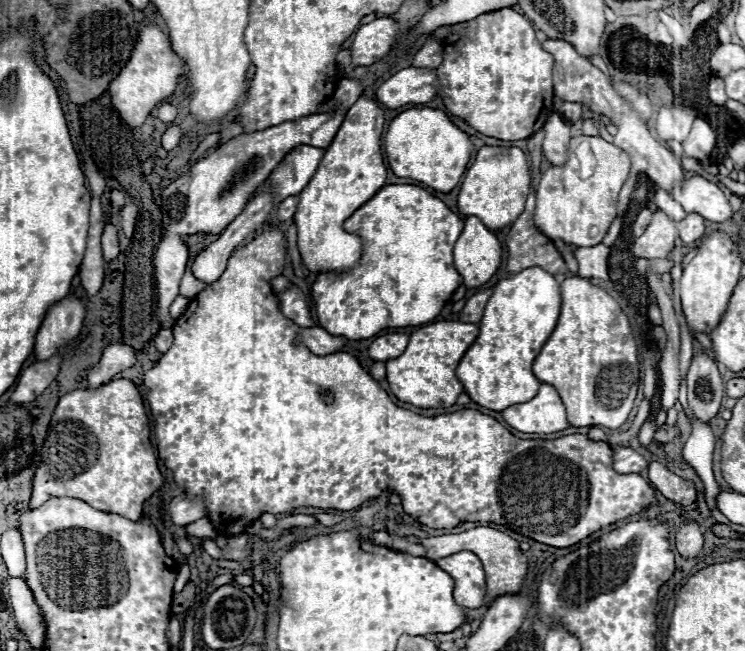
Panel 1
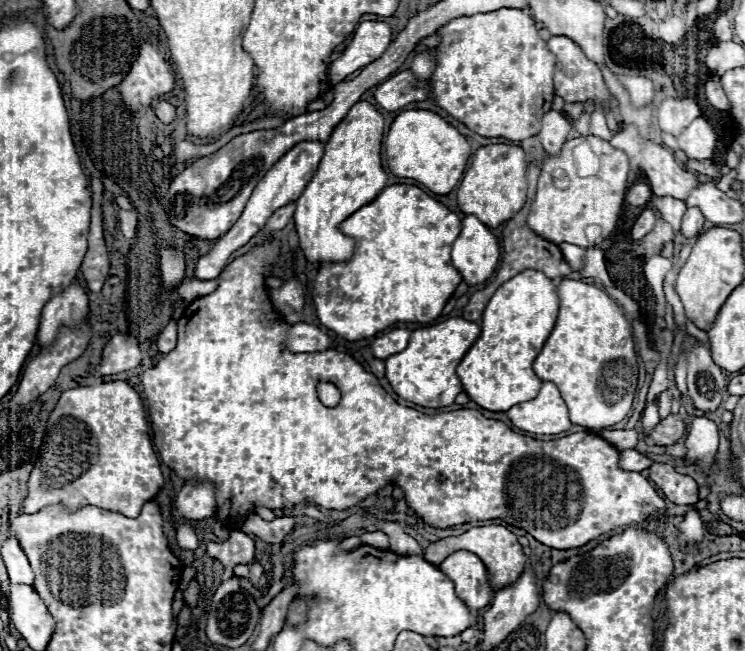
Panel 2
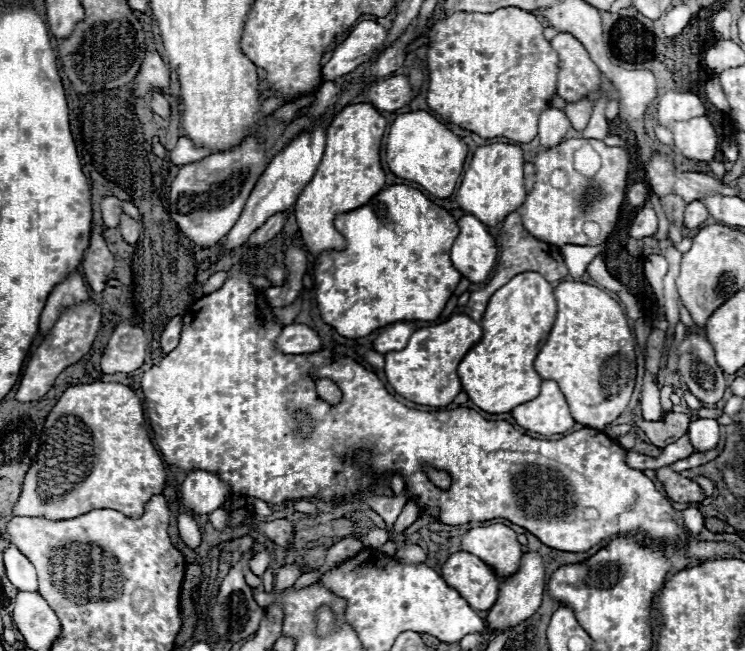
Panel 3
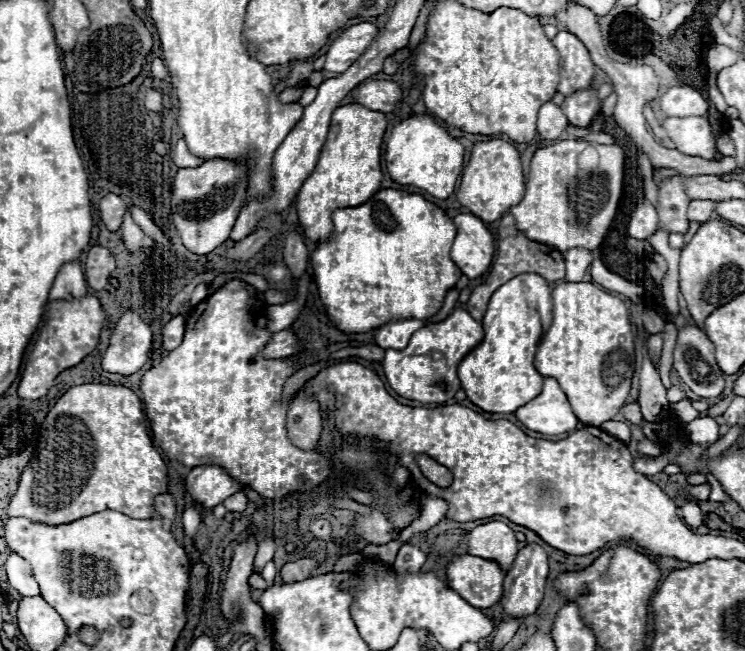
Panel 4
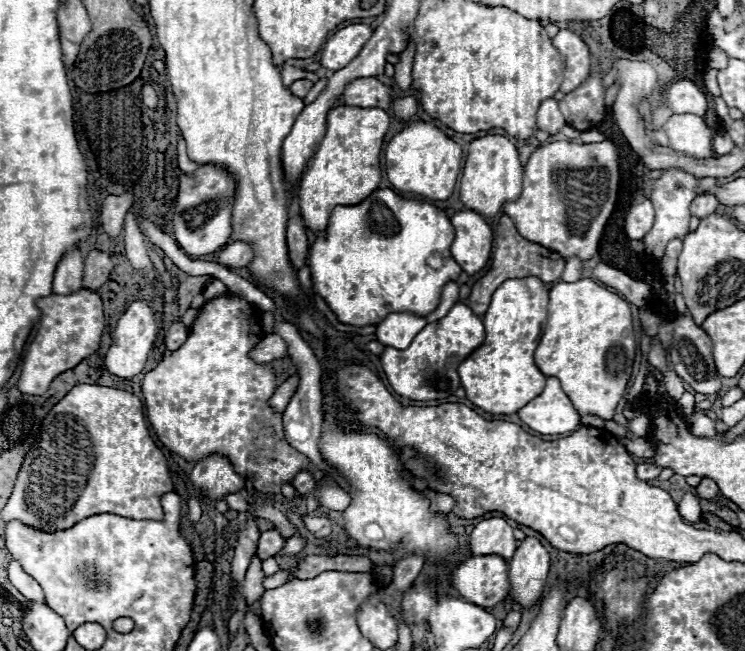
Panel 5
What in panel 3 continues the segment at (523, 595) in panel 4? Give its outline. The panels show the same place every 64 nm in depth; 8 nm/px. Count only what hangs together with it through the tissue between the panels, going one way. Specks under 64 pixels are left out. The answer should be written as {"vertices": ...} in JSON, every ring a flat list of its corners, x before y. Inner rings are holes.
{"vertices":[[526,552,522,554,522,560,520,560,520,566,518,570,504,578,504,582,500,584,500,594,498,594,498,600,496,604,488,610,488,616,486,616,486,622,488,622,488,630,490,632,496,632,496,630,506,630,506,628,512,628,516,626,518,622,530,618,538,608,540,608,540,602,542,602,542,592,544,592,544,562,542,562,542,556,538,552]]}

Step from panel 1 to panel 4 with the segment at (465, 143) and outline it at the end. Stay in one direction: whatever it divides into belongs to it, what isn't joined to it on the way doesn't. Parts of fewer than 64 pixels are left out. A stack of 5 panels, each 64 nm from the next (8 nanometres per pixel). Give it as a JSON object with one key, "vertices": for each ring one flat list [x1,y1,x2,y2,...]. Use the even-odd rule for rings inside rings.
{"vertices":[[412,116,402,120,394,126,386,142,386,168,392,180,402,186,416,186,440,200,454,192,456,180,462,172,462,162,464,146,448,136,448,132,428,116]]}

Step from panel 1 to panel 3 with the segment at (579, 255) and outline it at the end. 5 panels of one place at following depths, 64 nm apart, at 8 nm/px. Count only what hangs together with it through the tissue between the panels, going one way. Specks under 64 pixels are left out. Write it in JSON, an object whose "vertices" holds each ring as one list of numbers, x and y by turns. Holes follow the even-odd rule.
{"vertices":[[596,256,590,264,588,264,588,274,592,280,596,280,600,286,612,290,612,292,630,292,630,288,626,288,624,284,620,284,614,276,610,276,610,272,606,270,606,264,600,256]]}

